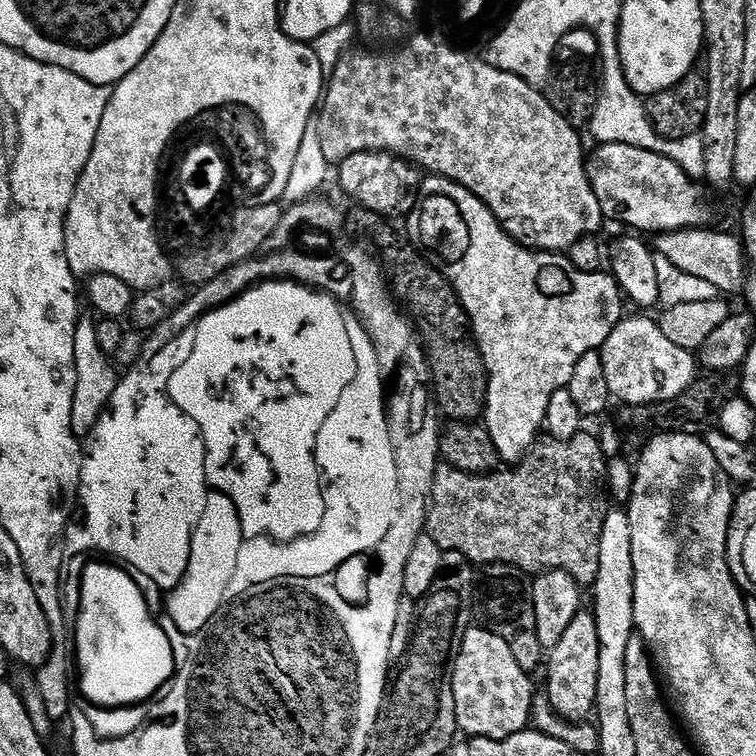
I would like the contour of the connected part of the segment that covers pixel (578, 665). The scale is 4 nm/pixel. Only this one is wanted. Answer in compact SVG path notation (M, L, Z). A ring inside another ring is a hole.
M581 610L572 622L567 627L566 632L562 634L562 638L559 639L558 644L550 649L550 655L546 660L546 668L548 664L548 689L546 689L546 695L549 704L551 704L553 710L561 716L564 720L570 720L573 722L584 722L593 715L596 706L596 691L598 690L598 654L600 653L600 643L598 642L598 622L596 621L596 613L592 610Z

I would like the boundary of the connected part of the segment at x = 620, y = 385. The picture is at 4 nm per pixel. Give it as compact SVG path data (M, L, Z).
M636 314L640 316L629 315L621 319L619 324L614 326L610 338L606 338L604 347L599 349L602 370L605 372L606 385L609 387L611 395L621 405L624 406L657 406L656 404L667 405L669 402L679 398L691 384L696 383L698 379L698 360L691 352L687 352L682 346L674 346L666 334L662 334L659 323L652 320L651 315Z

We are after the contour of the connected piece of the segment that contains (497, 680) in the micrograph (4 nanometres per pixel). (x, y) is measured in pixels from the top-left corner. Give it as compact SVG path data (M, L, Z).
M471 626L465 631L453 659L450 679L454 694L456 727L463 735L466 734L465 737L502 741L527 729L531 721L532 702L536 696L531 675L518 666L510 646L492 631L486 631L479 626Z

